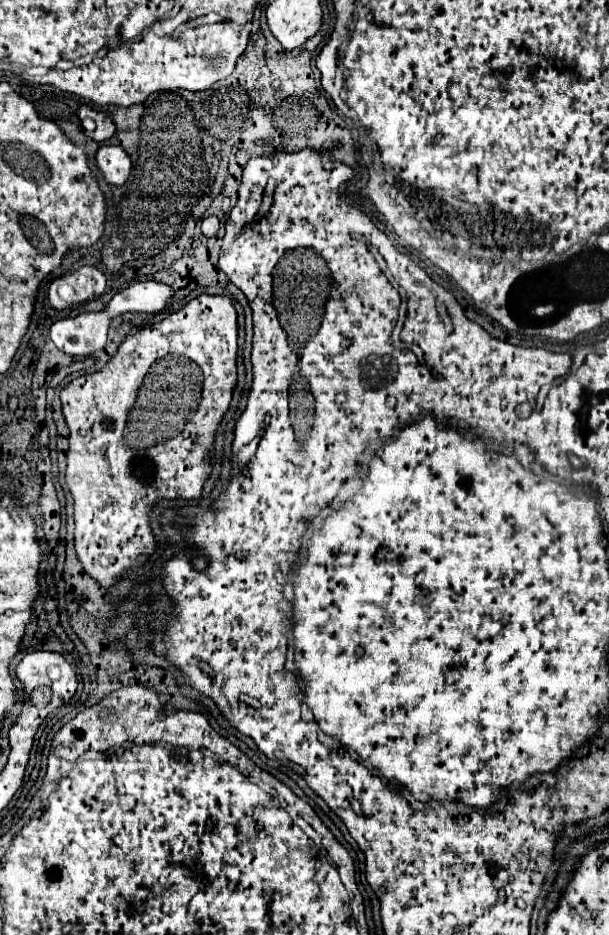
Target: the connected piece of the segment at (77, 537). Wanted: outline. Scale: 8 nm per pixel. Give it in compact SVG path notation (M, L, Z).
M198 295L166 319L126 337L100 371L82 375L62 389L62 413L70 429L66 485L74 499L74 545L86 573L100 585L114 585L124 569L146 563L148 555L156 551L148 523L152 505L160 499L200 497L212 469L208 451L236 387L236 351L238 323L232 299L228 295Z

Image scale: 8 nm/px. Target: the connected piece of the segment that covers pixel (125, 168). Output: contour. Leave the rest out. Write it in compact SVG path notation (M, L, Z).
M120 145L100 147L96 153L96 161L108 183L122 187L128 181L132 171L132 161L130 155Z

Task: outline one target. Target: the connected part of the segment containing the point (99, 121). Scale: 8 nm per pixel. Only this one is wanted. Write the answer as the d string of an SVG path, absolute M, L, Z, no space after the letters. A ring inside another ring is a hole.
M82 105L82 107L78 109L78 119L82 121L82 119L86 119L86 117L90 117L90 119L96 121L96 131L88 133L88 137L92 137L94 141L108 141L108 139L116 133L116 125L114 125L114 121L112 121L106 113Z

